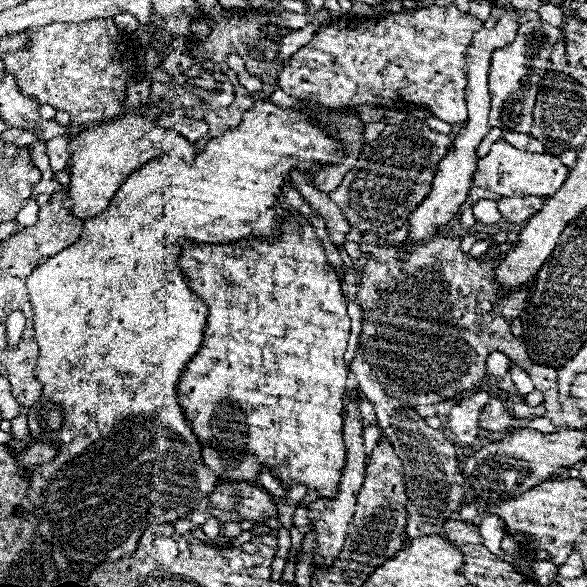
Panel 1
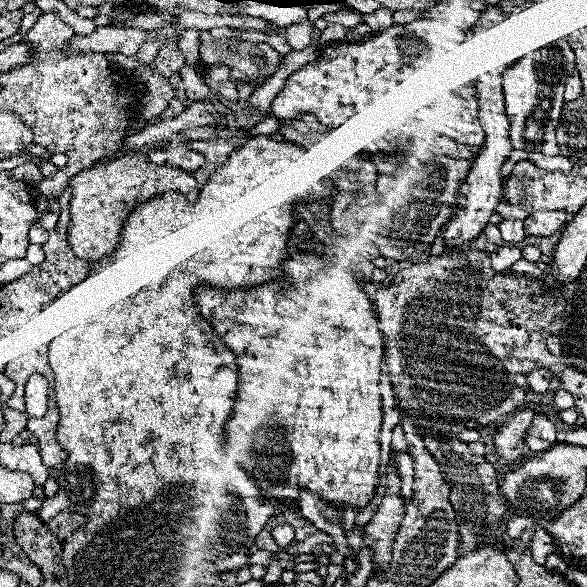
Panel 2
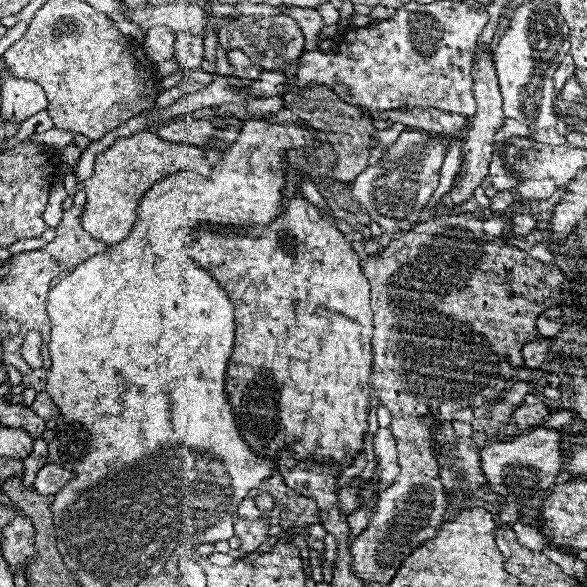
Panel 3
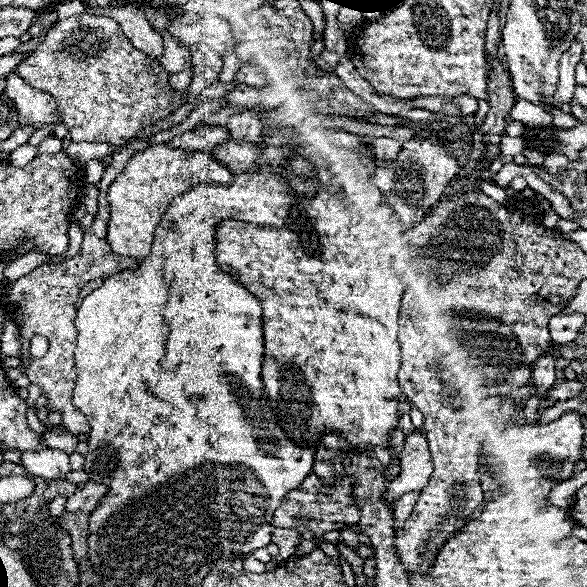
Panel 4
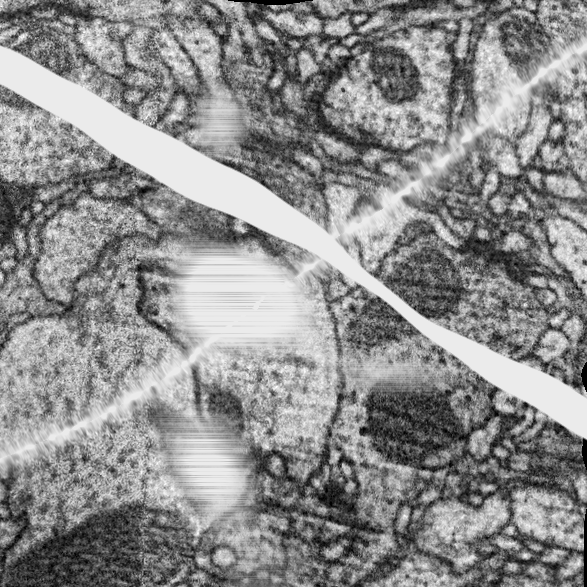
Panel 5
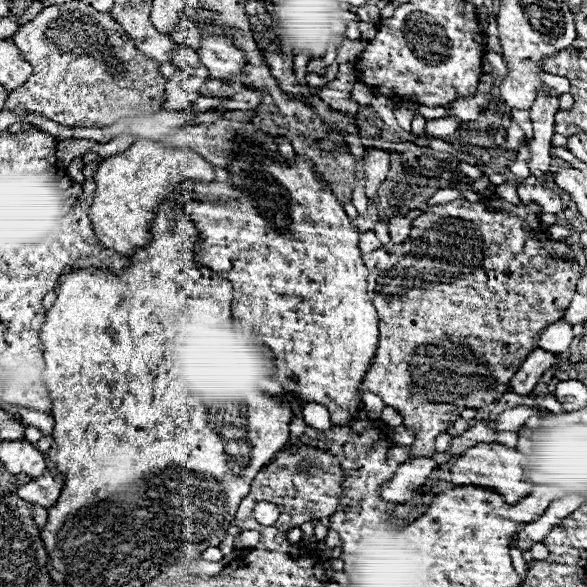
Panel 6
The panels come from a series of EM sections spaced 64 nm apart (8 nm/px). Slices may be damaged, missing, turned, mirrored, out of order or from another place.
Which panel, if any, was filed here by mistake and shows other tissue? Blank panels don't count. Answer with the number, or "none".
none

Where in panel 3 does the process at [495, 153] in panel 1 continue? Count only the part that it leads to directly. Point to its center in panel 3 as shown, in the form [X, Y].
[527, 160]

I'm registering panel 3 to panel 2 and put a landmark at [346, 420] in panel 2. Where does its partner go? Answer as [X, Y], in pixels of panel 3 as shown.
[334, 396]

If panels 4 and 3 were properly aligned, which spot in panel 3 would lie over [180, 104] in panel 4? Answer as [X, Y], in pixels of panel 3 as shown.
[163, 93]

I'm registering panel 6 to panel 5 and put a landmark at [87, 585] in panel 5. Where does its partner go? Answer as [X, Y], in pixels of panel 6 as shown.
[133, 537]

